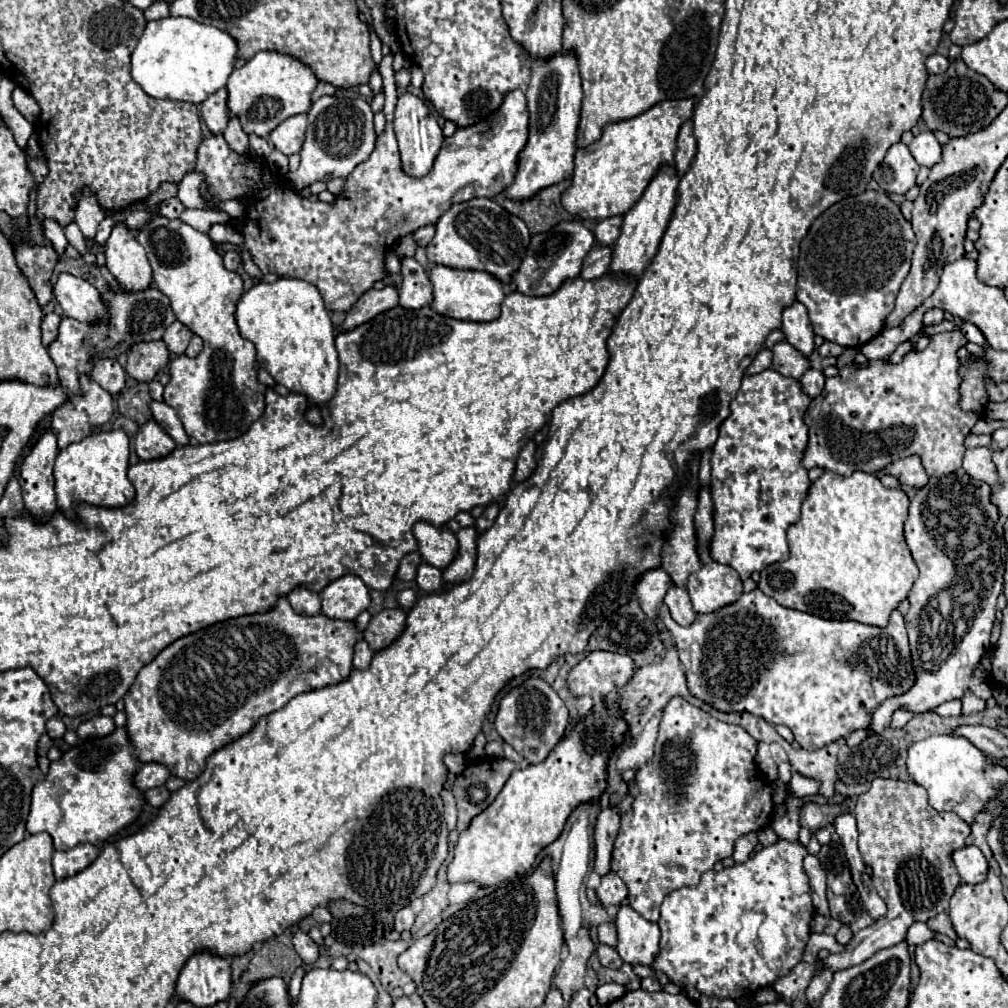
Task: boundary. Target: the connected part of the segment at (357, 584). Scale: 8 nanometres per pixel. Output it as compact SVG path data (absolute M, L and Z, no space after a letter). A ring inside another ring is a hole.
M342 576L328 584L322 594L322 614L332 620L354 620L370 606L366 584L358 576Z

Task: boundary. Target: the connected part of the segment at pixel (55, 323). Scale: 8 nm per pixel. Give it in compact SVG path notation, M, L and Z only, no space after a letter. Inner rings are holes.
M50 312L50 314L44 316L44 320L42 320L42 344L44 346L50 346L58 338L60 320L62 318L58 314L54 314L54 312Z

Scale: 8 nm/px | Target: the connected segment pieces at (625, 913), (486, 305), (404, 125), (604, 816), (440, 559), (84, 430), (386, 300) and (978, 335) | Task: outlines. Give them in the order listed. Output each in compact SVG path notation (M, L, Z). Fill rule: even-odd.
M620 906L616 916L616 930L618 930L618 954L624 962L636 966L648 966L655 972L658 981L665 985L669 978L654 968L654 960L660 952L660 930L656 924L644 920L636 910L630 906Z
M434 266L430 272L433 287L432 308L456 320L470 322L490 322L500 316L500 304L504 300L504 284L484 270L458 270L450 266Z
M406 92L398 98L396 104L396 114L394 114L394 132L400 144L400 156L402 156L402 168L406 174L410 176L426 176L434 164L434 158L444 142L444 134L442 128L434 116L434 112L428 108L428 104L412 94Z
M614 794L610 798L610 806L600 812L594 826L594 844L596 844L594 872L598 872L598 876L606 876L610 872L612 848L614 848L614 840L616 840L618 824L620 824L620 816L614 810L618 800L620 800L620 794Z
M418 522L414 526L414 536L418 540L418 552L422 562L444 570L458 552L456 534L450 532L446 526L436 528L426 522Z
M80 374L80 392L74 394L64 406L54 410L52 416L58 446L66 448L72 442L84 440L98 426L108 422L112 412L112 396L88 374Z
M386 286L382 290L372 288L366 294L362 294L358 298L358 302L348 310L340 332L354 330L356 326L372 320L374 316L378 316L394 306L398 306L398 290L396 288L392 288L392 286Z
M964 322L964 324L960 326L960 330L962 330L962 334L966 336L968 342L974 342L974 344L978 344L978 346L982 346L982 348L988 346L984 334L980 332L980 328L978 328L976 324L972 324L972 322Z

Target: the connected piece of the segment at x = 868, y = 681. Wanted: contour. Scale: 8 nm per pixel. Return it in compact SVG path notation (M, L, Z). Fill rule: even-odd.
M752 590L748 594L742 594L734 604L728 604L716 612L710 612L710 614L698 614L694 624L690 628L684 628L684 626L678 626L670 614L668 614L668 608L662 606L660 608L660 616L666 624L666 628L670 630L670 634L674 636L674 642L676 642L676 648L678 648L678 656L680 656L680 662L682 666L686 668L686 682L688 682L688 690L692 696L700 698L702 702L710 704L712 708L720 710L720 712L750 712L754 716L760 716L764 718L766 722L772 722L772 724L784 724L792 730L794 734L794 740L804 748L804 750L814 750L814 748L822 748L824 744L830 744L830 742L836 742L840 738L848 738L854 730L860 730L860 728L866 728L872 720L872 714L874 710L890 696L898 696L902 692L908 692L910 686L914 684L914 670L912 670L912 662L910 662L910 650L908 650L908 636L906 636L906 628L904 628L904 618L898 610L892 612L890 616L890 624L886 628L876 628L876 626L866 626L866 624L858 624L858 622L852 622L852 620L822 620L818 616L810 616L810 614L804 614L804 612L798 612L798 610L790 610L790 608L784 608L780 606L774 598L762 594L762 590ZM760 646L766 646L766 666L764 670L752 670L752 648L760 648Z

